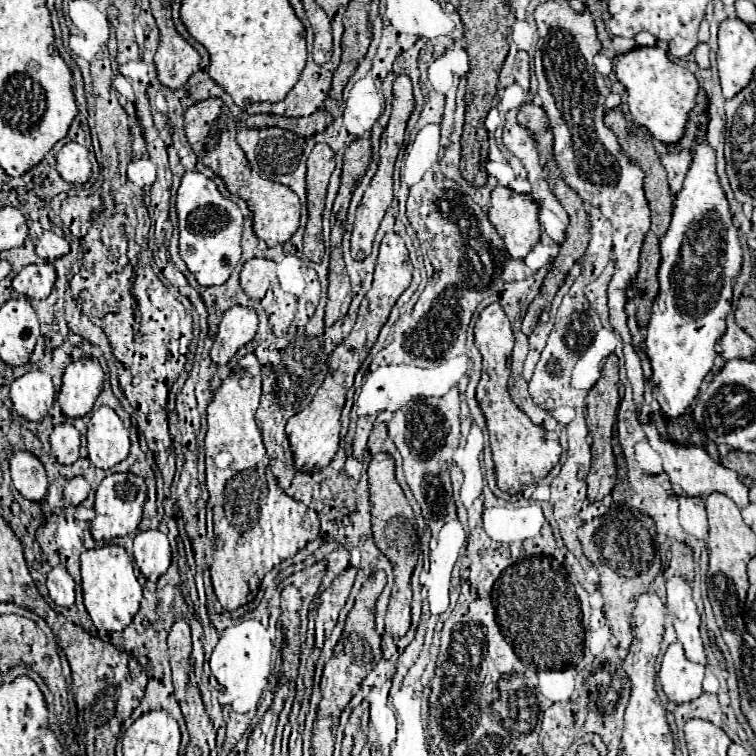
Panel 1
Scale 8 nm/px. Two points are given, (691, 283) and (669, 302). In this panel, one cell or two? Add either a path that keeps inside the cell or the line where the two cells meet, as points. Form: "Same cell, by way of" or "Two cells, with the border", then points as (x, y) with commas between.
Same cell, by way of (675, 286)

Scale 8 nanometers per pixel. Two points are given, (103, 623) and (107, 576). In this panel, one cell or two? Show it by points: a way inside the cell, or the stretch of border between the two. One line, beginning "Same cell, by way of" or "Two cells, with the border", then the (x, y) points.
Same cell, by way of (104, 601)

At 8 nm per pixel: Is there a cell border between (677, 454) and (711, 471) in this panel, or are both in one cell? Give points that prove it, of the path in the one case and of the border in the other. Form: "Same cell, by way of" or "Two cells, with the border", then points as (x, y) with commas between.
Same cell, by way of (689, 475)

